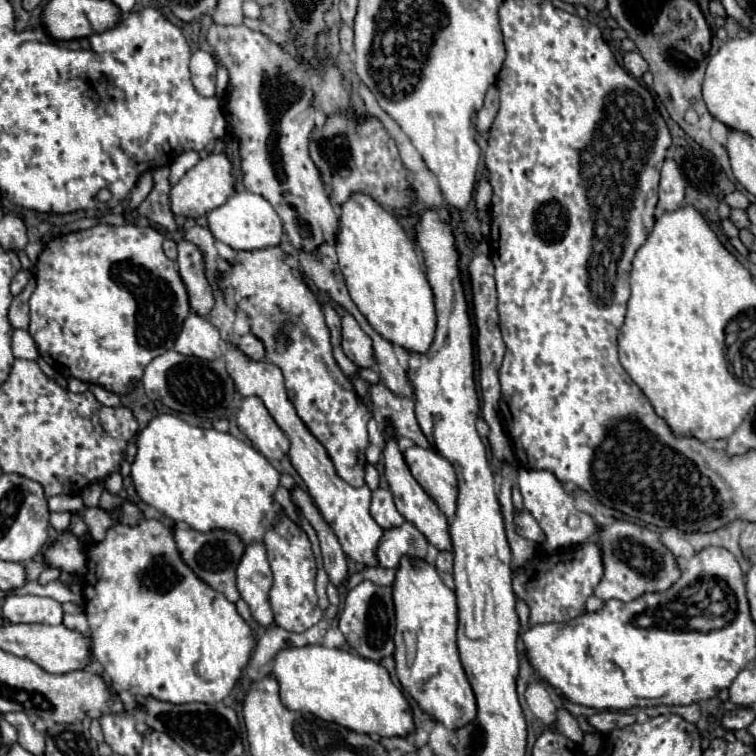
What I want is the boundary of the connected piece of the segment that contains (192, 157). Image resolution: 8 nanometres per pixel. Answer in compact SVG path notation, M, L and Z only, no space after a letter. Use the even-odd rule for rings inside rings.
M186 151L186 153L178 155L178 159L170 165L170 183L176 185L178 179L180 179L190 167L194 167L198 161L200 161L200 155L198 155L196 151Z

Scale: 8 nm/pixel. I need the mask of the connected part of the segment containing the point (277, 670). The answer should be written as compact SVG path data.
M306 645L306 647L288 647L280 651L274 659L272 675L280 683L282 703L292 711L312 713L324 721L334 721L340 727L346 727L356 733L378 733L380 737L408 737L414 733L416 725L412 719L412 709L402 691L392 683L388 671L370 659L362 659L360 655L352 655L344 649L328 649L322 645Z

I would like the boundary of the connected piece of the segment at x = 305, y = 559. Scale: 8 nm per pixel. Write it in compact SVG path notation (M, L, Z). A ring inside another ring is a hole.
M284 513L278 517L278 527L268 531L264 537L268 561L274 573L274 583L270 587L268 599L270 607L274 613L274 623L278 627L284 627L286 631L302 633L316 625L322 619L322 609L318 607L318 597L316 597L316 563L314 563L314 553L310 549L310 539L308 535L294 523L290 521Z

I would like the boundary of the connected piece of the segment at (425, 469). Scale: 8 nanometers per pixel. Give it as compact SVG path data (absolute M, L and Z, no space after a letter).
M418 445L404 451L404 461L410 467L420 487L436 501L440 511L452 519L456 513L456 473L454 467L434 449L422 449Z

